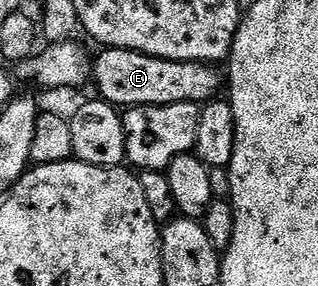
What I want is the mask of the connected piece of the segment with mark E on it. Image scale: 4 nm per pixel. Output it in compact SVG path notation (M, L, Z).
M108 48L100 51L98 58L91 62L91 82L97 85L97 90L102 99L110 102L118 108L132 108L135 106L170 106L171 104L183 104L195 102L204 104L212 102L223 90L223 74L216 65L204 62L176 62L175 60L163 60L155 56L140 54L134 50L111 50Z

